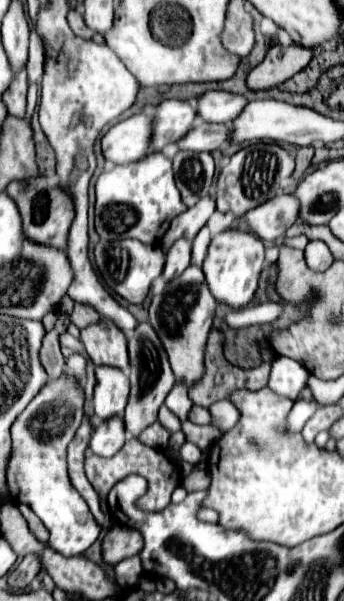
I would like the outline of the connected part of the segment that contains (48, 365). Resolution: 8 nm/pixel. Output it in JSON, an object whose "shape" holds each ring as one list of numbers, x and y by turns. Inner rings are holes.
{"shape":[[58,315,58,321,54,325,52,331,46,333,44,341,42,341,42,349,40,349,40,357,42,357,42,365,48,371,50,379,56,379,62,369,64,369,64,357,60,353,60,341,58,337,66,331,66,327,70,325,70,317,68,315]]}

